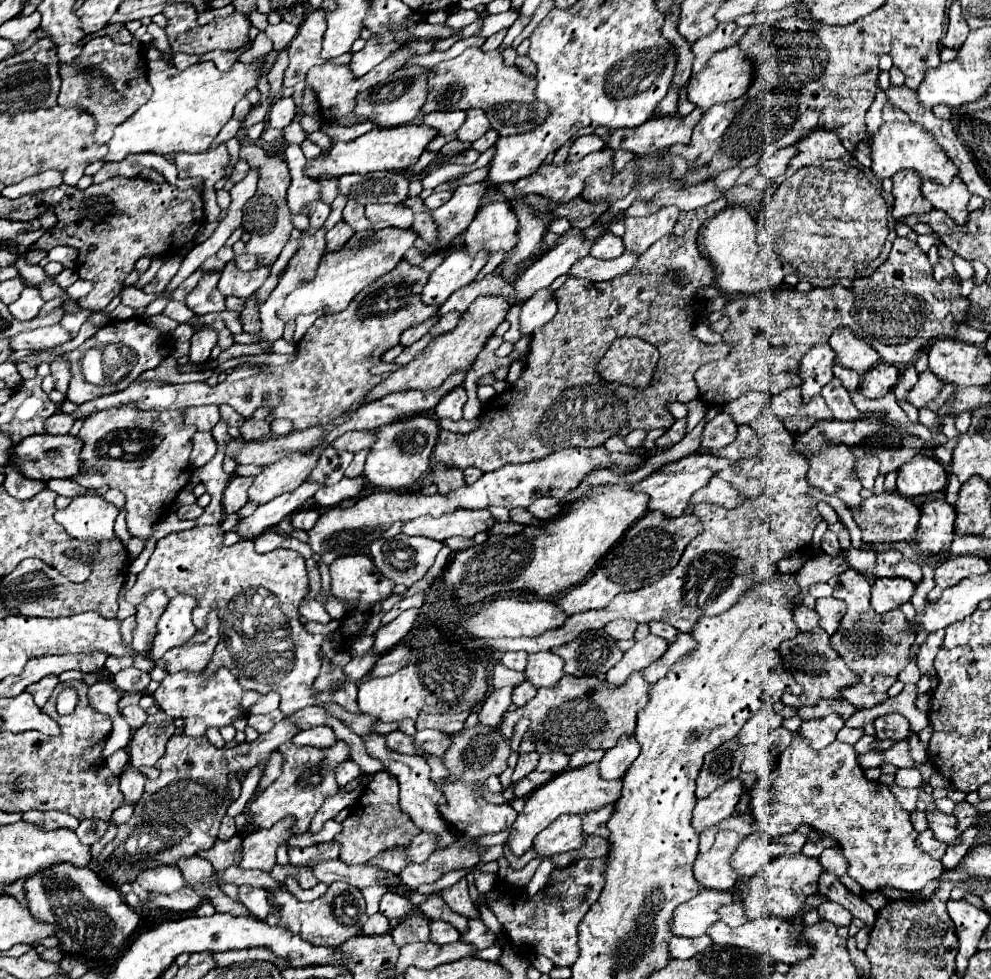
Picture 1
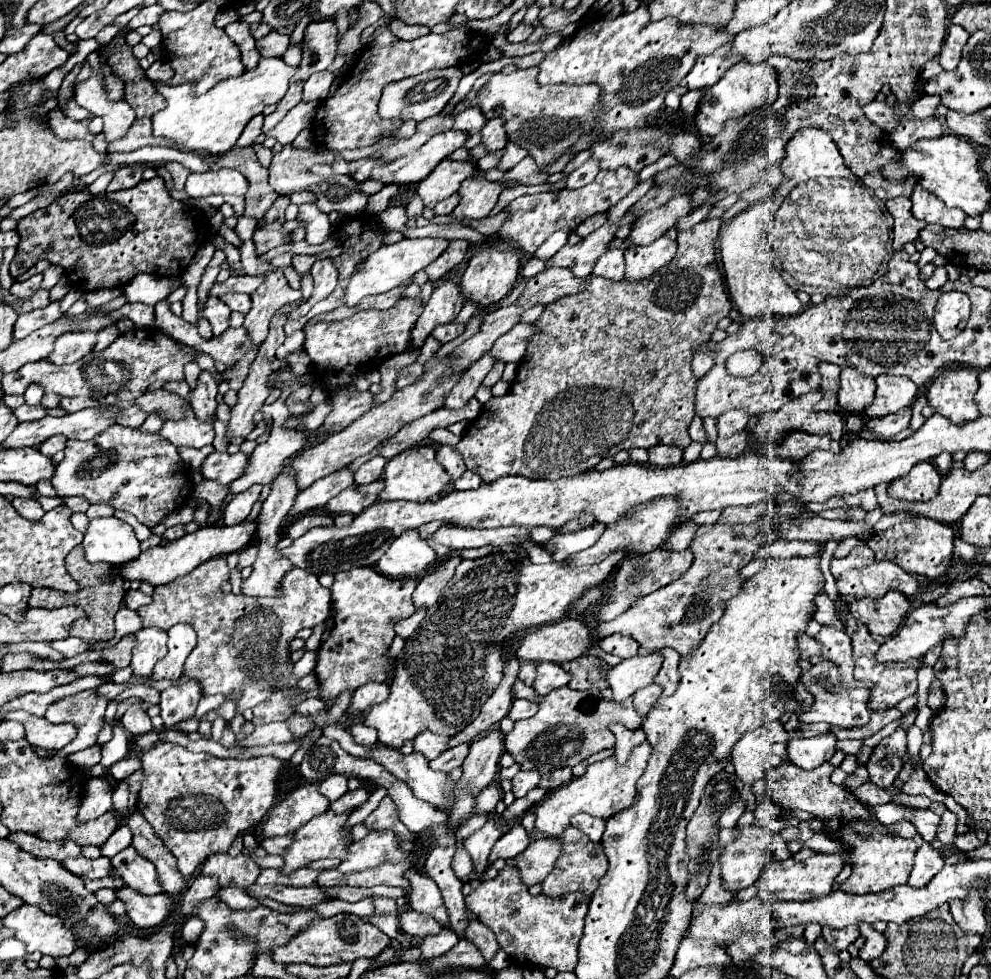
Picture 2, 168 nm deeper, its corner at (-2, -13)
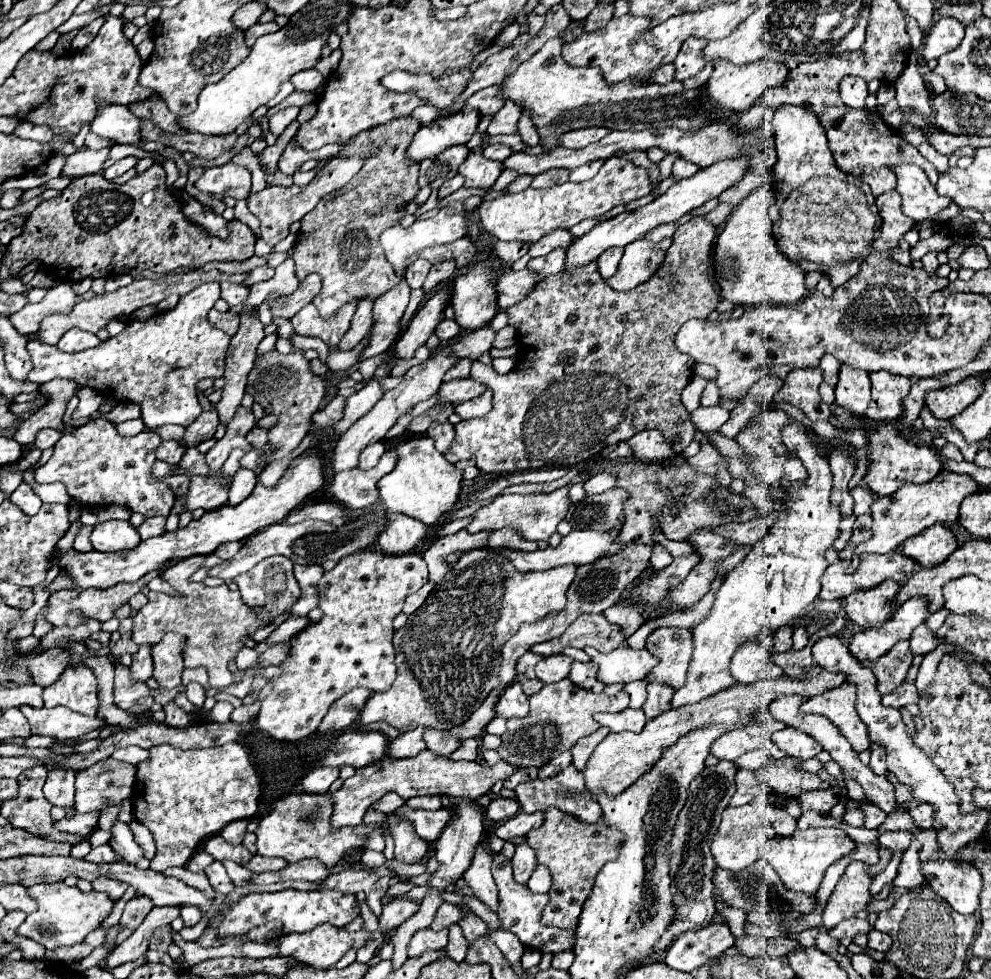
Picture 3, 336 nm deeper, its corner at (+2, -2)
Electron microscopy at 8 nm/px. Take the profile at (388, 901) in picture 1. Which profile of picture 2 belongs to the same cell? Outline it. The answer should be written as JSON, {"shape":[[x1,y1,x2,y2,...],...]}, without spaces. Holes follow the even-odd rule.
{"shape":[[412,909,400,913,400,927,404,933,408,933,412,937,420,937,420,939,424,939,428,935,438,935,444,929,438,921,430,919,430,915,418,915]]}

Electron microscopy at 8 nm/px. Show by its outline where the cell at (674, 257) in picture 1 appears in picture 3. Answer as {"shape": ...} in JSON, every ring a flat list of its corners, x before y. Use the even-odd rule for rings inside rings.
{"shape":[[704,216,690,218,674,232,672,246,656,274,630,292,612,290,598,276,594,262,572,272,546,276,526,300,506,310,510,326,516,328,518,346,528,350,516,358,522,368,516,366,508,374,498,376,494,368,474,362,470,376,492,390,492,410,482,418,460,420,454,426,456,440,446,452,446,460,456,464,472,458,482,474,570,468,598,456,606,446,650,428,660,430,672,442,674,452,680,454,696,434,696,426,690,424,690,412,680,400,692,376,694,360,674,348,674,336,686,320,708,318,720,302,720,292,710,280,714,238,716,228]]}

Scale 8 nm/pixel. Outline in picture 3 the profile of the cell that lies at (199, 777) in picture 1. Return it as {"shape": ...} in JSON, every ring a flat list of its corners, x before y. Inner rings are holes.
{"shape":[[230,742,204,750,178,750,168,744,158,744,148,748,148,752,150,758,136,766,132,802,134,817,154,834,156,853,150,861,150,869,163,872,170,867,186,866,200,840,218,834,226,824,234,820,252,818,256,814,260,798,260,778,250,762,250,752,246,746]]}

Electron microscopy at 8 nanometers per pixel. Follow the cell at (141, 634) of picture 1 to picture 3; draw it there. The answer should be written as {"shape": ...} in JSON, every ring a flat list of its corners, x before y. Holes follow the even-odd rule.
{"shape":[[140,644,138,652,132,656,132,666,130,672,134,680,146,682,152,676,152,658,150,658,150,644]]}

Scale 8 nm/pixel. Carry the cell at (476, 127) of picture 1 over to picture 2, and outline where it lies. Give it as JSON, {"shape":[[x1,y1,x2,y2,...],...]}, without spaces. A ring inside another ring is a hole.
{"shape":[[490,119,482,129,482,139,484,139,482,143,486,145,488,151,504,149,508,139,506,139,506,129,504,129,502,119]]}

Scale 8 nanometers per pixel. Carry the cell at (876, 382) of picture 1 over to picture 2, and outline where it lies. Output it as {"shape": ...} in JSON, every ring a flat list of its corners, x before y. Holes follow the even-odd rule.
{"shape":[[878,375,876,377,876,397,872,405,866,409,870,419,880,419,886,415,896,413,902,407,912,405,918,395,918,387,906,377,892,377,892,375]]}

